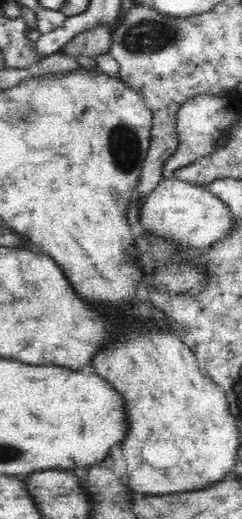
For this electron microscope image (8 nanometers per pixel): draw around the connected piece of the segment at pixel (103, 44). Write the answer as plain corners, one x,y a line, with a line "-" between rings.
109,26
92,27
88,31
76,35
74,39
70,40
59,53
67,53
72,57
91,57
96,59
98,55
110,52
110,45
112,43

